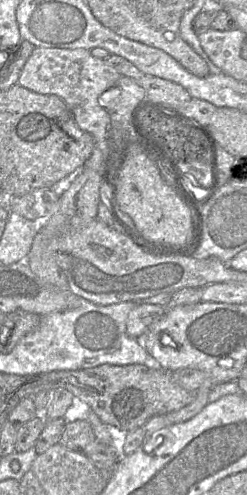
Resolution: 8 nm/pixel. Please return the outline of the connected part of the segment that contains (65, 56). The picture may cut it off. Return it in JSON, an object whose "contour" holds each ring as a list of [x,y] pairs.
{"contour":[[[36,47],[27,59],[17,84],[39,94],[58,96],[66,103],[80,129],[89,133],[95,143],[107,143],[110,115],[101,105],[101,95],[113,88],[120,77],[105,60],[92,56],[90,50]]]}

